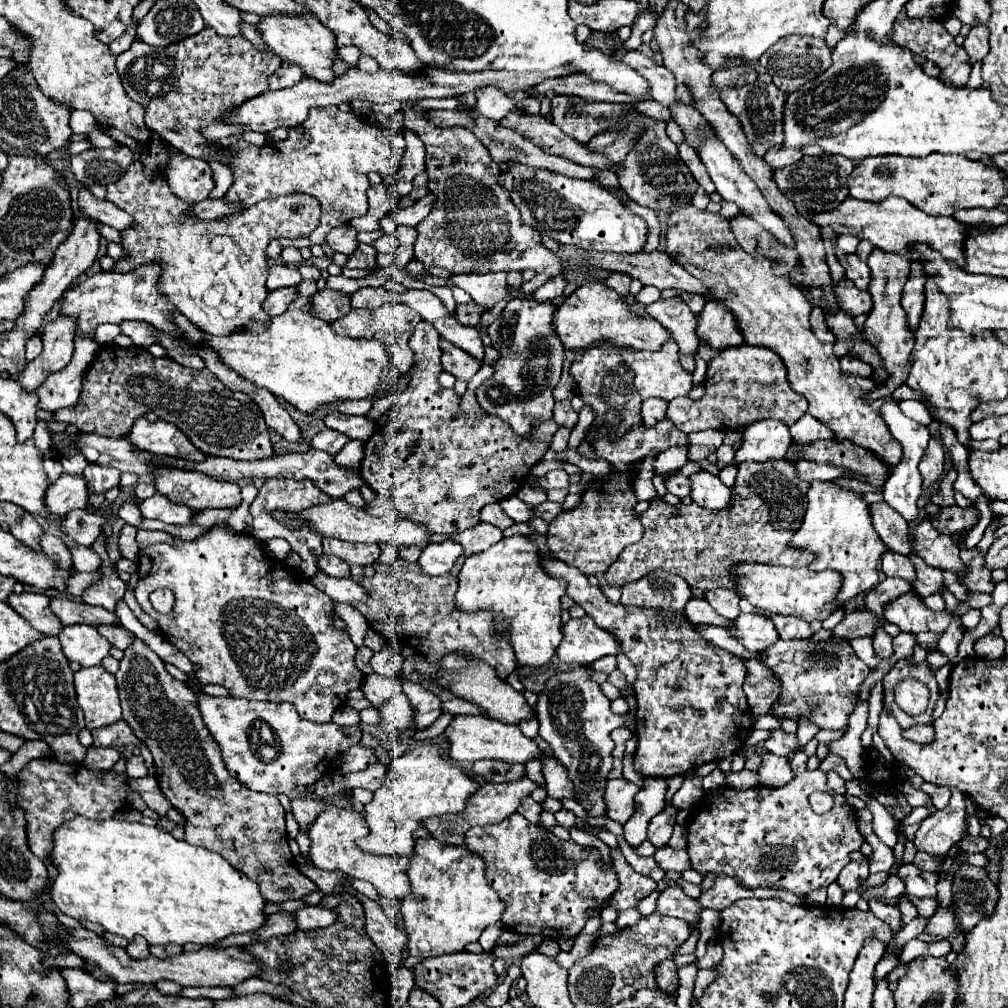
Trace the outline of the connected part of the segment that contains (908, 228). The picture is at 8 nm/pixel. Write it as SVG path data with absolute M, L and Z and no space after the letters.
M847 197L837 209L827 213L815 213L813 221L823 227L829 225L837 235L855 235L859 239L871 241L875 247L887 251L887 253L899 253L907 255L911 245L925 243L927 247L939 251L945 259L955 261L959 267L965 267L965 241L971 235L971 231L989 231L995 229L995 225L979 223L979 225L965 225L955 221L953 217L943 215L927 215L921 209L909 205L909 201L901 197L887 197L887 201L881 203L869 203L869 201L857 201L853 197Z

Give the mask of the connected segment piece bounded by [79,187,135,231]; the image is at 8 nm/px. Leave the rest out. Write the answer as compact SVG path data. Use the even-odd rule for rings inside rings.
M87 187L79 189L79 207L89 217L93 217L105 225L111 225L117 231L123 231L123 229L129 229L135 225L135 221L129 213L121 211L117 205L113 205L107 199L97 199Z

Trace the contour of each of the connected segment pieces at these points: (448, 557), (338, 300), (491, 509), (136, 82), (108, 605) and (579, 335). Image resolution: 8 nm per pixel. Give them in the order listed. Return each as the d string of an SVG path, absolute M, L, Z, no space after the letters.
M443 541L443 543L429 543L419 557L419 565L429 575L445 575L453 569L455 561L463 555L463 547L457 541Z
M333 289L317 291L309 301L309 311L315 317L325 319L327 323L333 323L335 319L345 317L351 311L349 295L345 295L341 291L333 291Z
M485 505L485 509L481 509L481 521L493 523L493 525L499 527L501 531L505 531L507 527L513 525L513 519L503 513L501 505Z
M209 27L197 35L191 35L179 43L161 49L153 49L143 41L135 41L129 51L117 57L117 71L121 75L127 95L145 107L145 125L181 153L209 161L215 179L215 189L213 193L209 193L209 199L217 199L227 193L227 189L233 185L233 173L229 167L211 161L217 155L217 149L199 135L199 129L217 121L221 113L227 113L229 109L245 103L247 99L265 93L269 89L267 79L279 65L281 57L277 57L275 53L257 49L245 37L217 37L217 33L213 33L213 29Z
M103 565L97 571L101 573L101 581L97 581L97 585L89 585L81 597L87 605L101 605L109 611L115 611L115 603L125 595L127 585L119 579L117 573L105 575Z
M587 283L579 287L571 297L567 297L567 301L555 311L555 331L561 337L565 349L571 351L581 351L599 345L601 341L613 341L617 345L657 351L661 349L661 345L665 345L663 341L671 339L671 333L663 329L659 321L653 321L653 317L649 317L647 313L637 315L629 311L625 301L603 283Z

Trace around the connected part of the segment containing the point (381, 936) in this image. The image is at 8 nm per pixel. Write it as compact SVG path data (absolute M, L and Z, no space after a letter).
M361 893L357 895L363 911L367 915L367 935L373 939L373 943L377 947L381 947L381 953L385 957L387 963L395 963L399 965L403 961L403 951L407 947L407 935L403 931L399 931L383 913L383 909L379 907L379 903L363 897Z

